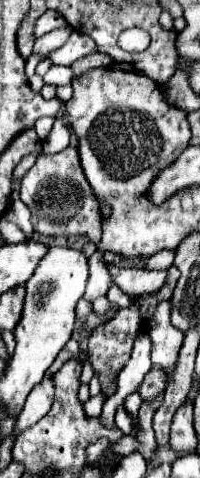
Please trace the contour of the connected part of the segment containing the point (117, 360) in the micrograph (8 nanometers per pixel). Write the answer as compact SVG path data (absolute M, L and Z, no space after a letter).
M133 302L129 308L119 308L111 320L99 324L99 326L91 332L87 356L89 356L89 362L91 362L93 370L99 374L101 392L103 392L105 396L115 394L115 390L117 390L117 374L119 374L119 370L127 364L127 360L129 360L129 356L131 356L133 342L137 340L137 336L141 334L141 330L143 330L145 326L147 326L147 322L145 322L145 318L139 314L139 306Z

